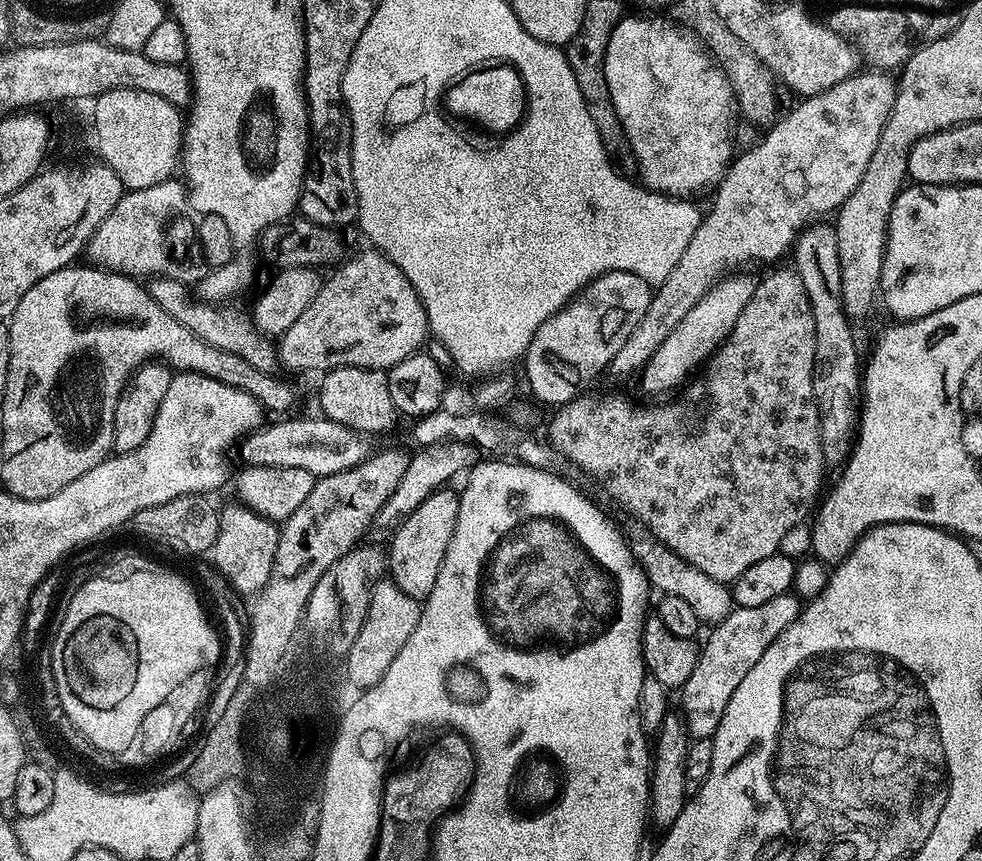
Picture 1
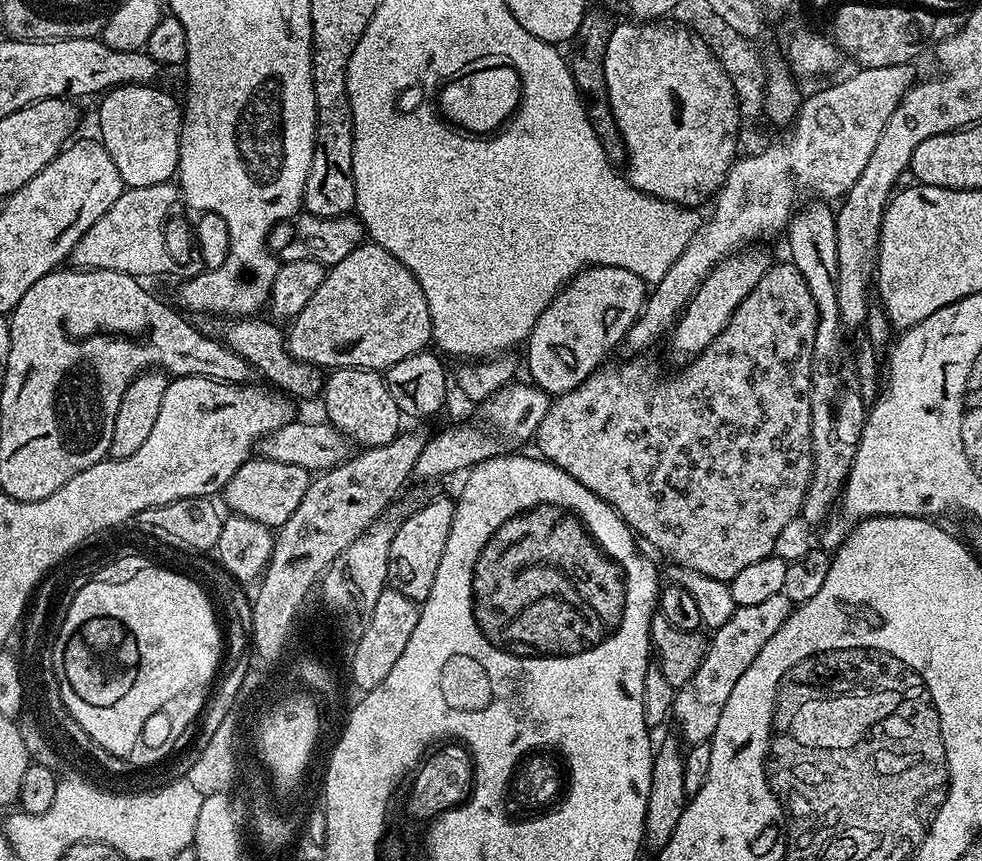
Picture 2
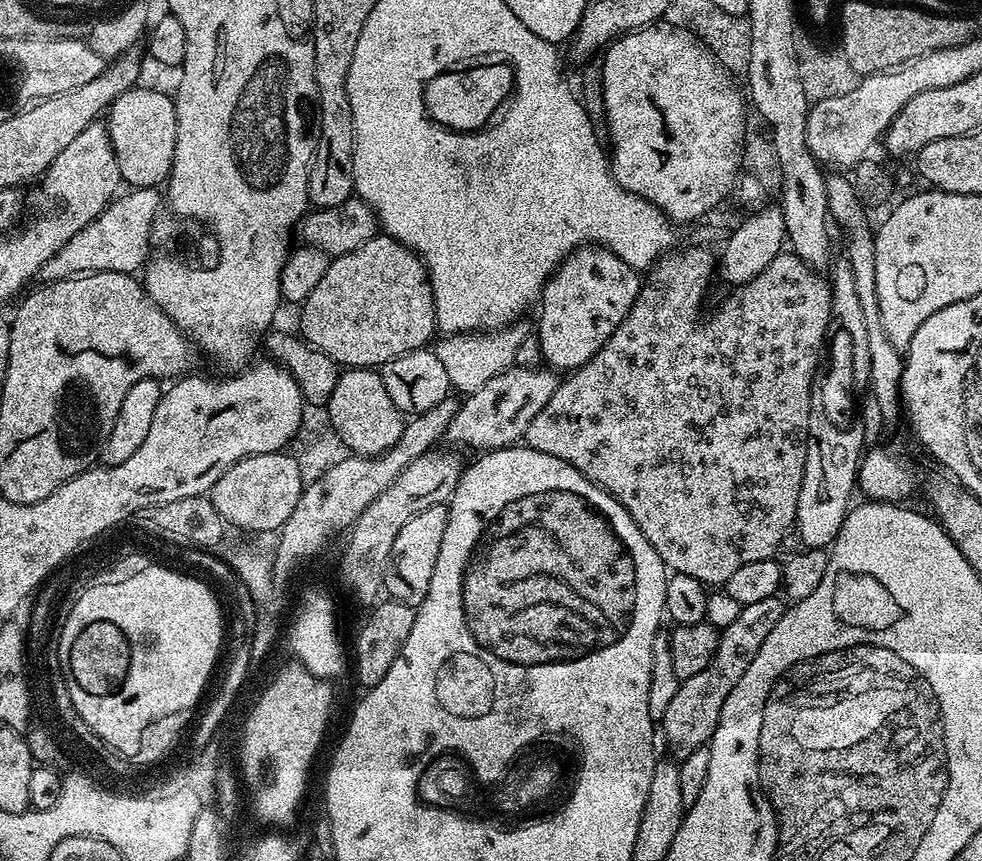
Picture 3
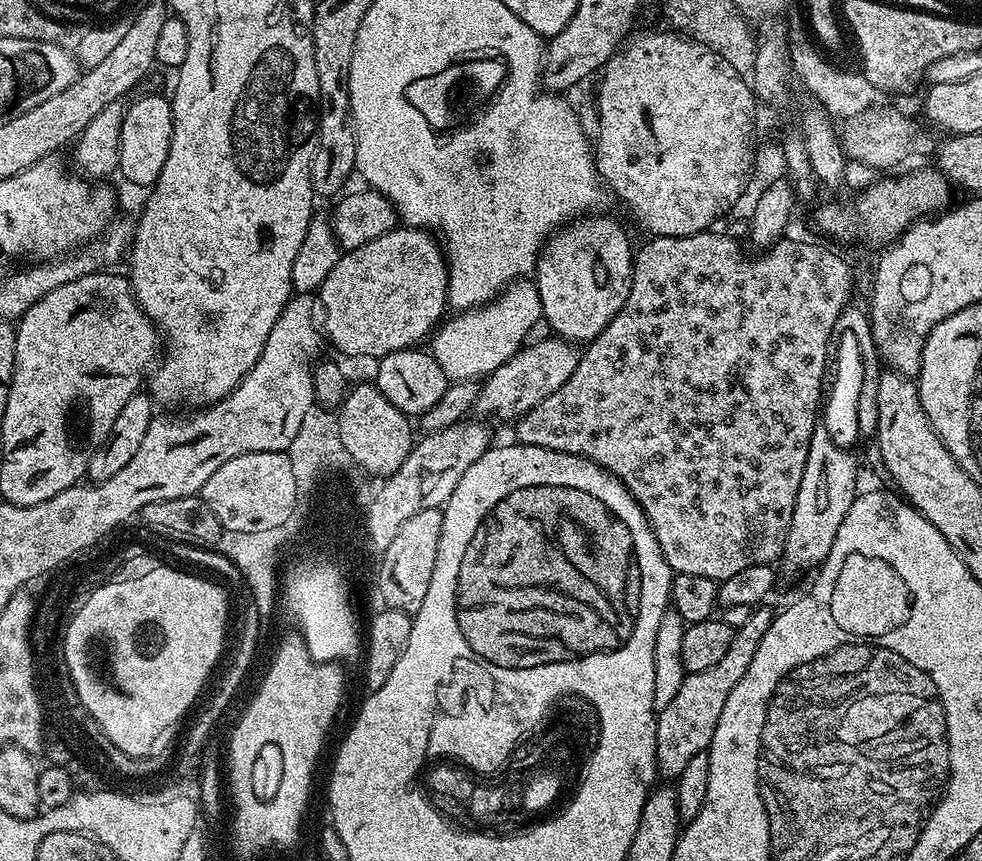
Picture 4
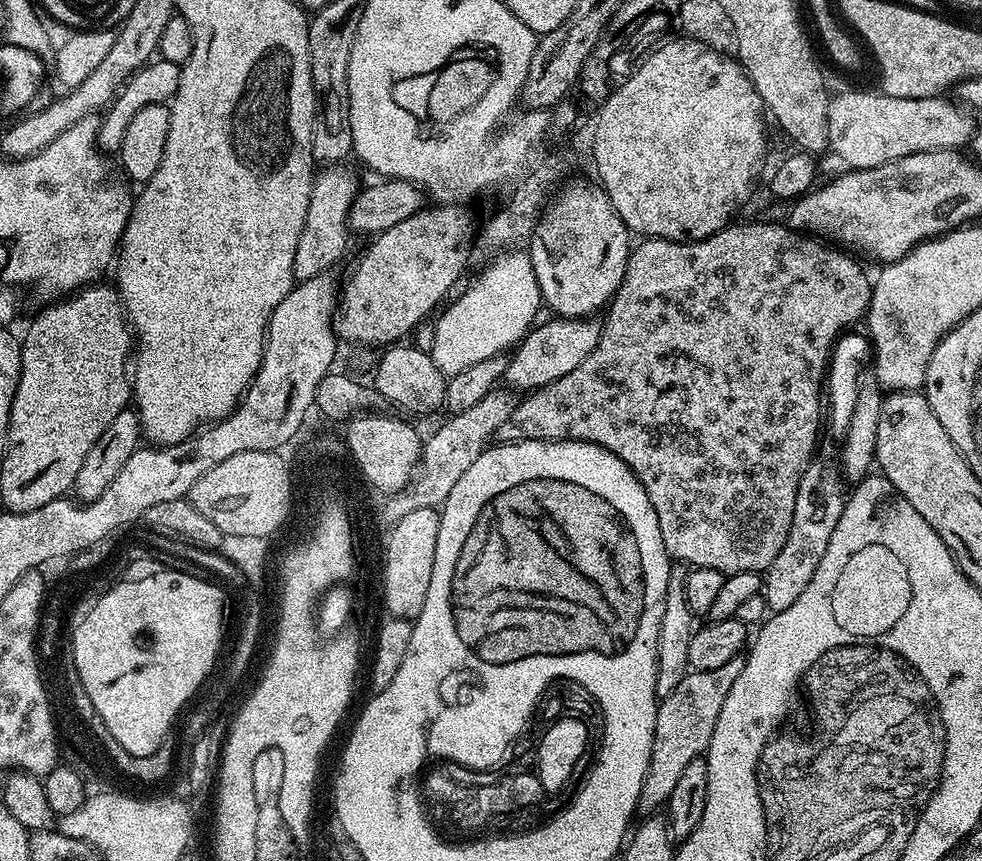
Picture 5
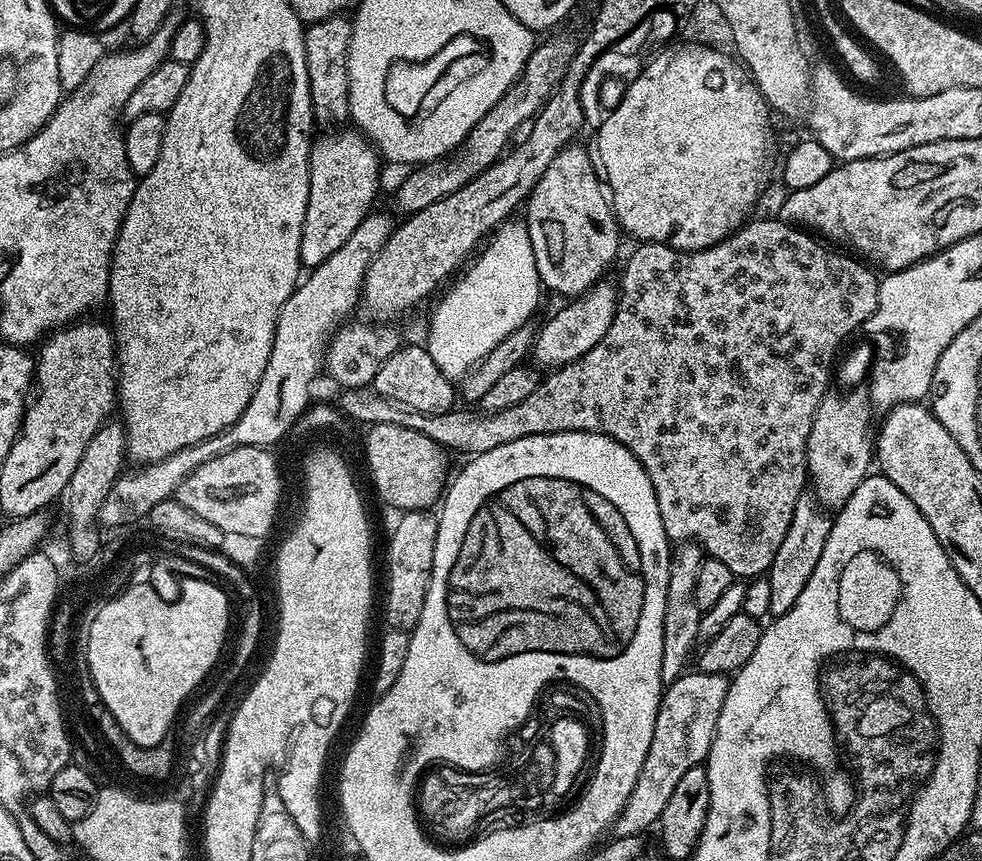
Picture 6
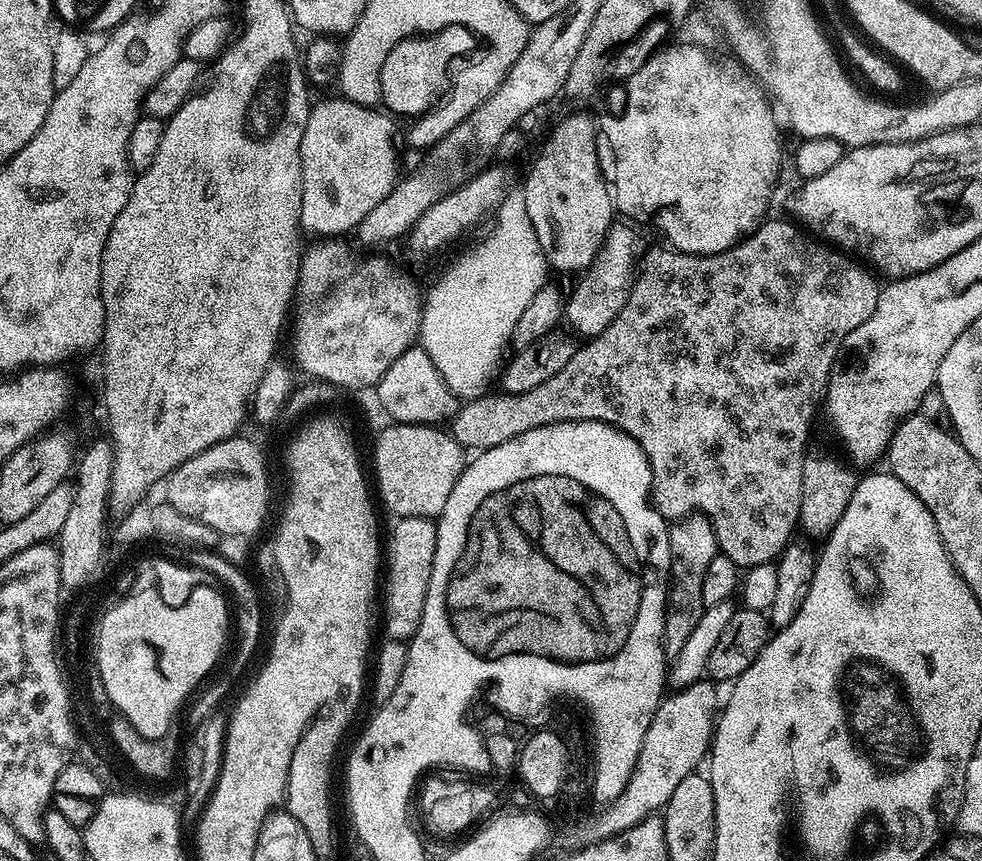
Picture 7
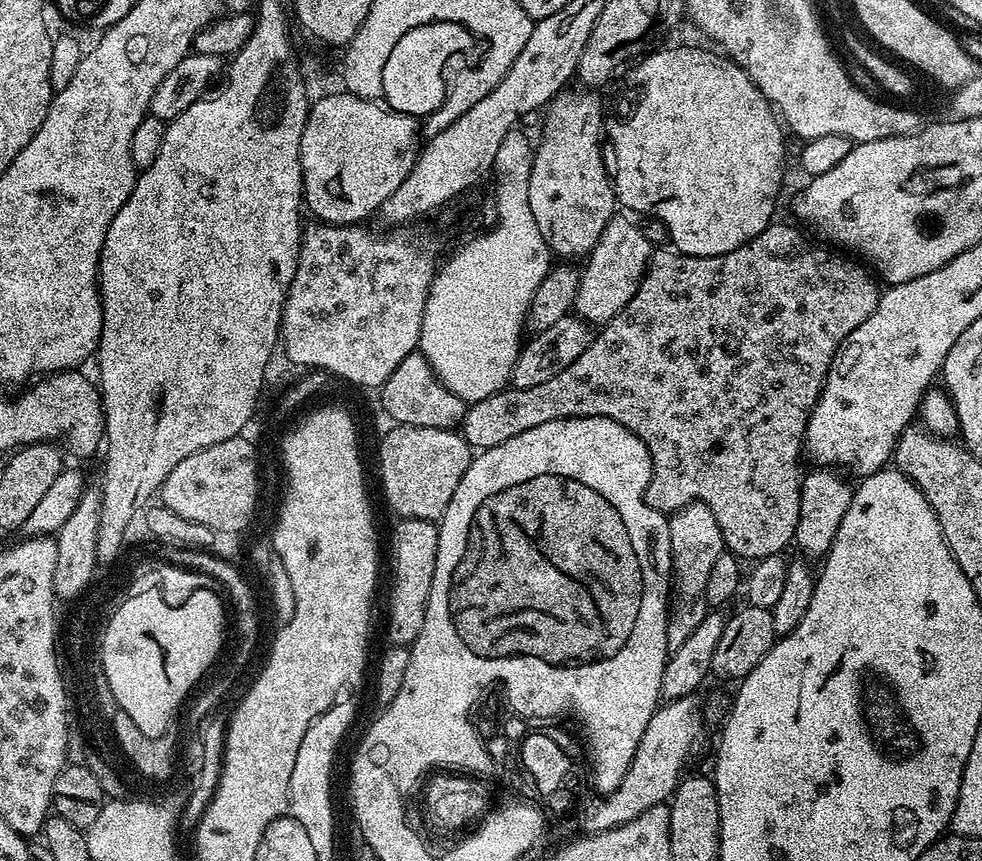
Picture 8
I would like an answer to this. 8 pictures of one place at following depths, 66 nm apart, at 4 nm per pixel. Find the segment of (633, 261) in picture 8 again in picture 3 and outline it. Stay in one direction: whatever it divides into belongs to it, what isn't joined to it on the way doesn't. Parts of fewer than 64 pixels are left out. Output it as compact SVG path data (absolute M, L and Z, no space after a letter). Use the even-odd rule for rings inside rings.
M547 366L540 368L507 368L502 374L494 374L486 386L478 386L478 390L467 393L457 407L454 418L446 433L449 445L465 444L473 448L476 454L494 452L497 448L506 448L523 441L526 426L530 426L534 414L550 402L558 383L558 376Z

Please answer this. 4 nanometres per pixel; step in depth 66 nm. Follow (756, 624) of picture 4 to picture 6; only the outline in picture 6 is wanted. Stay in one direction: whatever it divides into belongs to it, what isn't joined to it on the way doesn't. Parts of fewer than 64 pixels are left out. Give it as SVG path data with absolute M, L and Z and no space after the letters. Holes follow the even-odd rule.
M692 671L667 685L660 697L654 738L650 738L646 762L642 762L638 782L634 782L634 790L630 790L630 798L626 798L626 806L622 806L610 829L615 838L643 837L647 828L655 829L662 810L666 810L666 801L672 796L679 780L708 759L708 751L716 737L718 714L722 714L722 702L726 702L730 680L727 675Z

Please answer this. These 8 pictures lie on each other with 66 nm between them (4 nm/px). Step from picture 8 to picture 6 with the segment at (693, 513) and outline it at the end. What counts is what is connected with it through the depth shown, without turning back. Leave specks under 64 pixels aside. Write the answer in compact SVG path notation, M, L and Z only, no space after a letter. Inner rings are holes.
M680 542L671 549L668 561L668 585L666 586L666 614L662 626L662 682L673 684L675 680L685 675L689 667L688 659L693 659L700 635L701 610L698 602L694 602L694 582L698 580L698 566L706 558L706 553L695 542ZM696 644L696 645L695 645ZM692 647L693 652L692 652ZM685 667L685 668L684 668Z

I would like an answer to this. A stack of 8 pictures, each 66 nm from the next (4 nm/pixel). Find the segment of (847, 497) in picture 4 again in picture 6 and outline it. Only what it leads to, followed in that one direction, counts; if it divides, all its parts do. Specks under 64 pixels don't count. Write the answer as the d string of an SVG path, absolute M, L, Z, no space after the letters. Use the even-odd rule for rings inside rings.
M805 494L798 498L790 530L786 530L786 538L782 538L782 546L778 546L778 554L774 554L774 562L766 573L770 582L770 613L773 617L786 614L786 610L794 606L798 594L806 590L806 582L810 582L810 574L814 574L814 566L818 566L822 550L826 550L826 538L832 529L832 522L829 509L820 504L814 495Z

